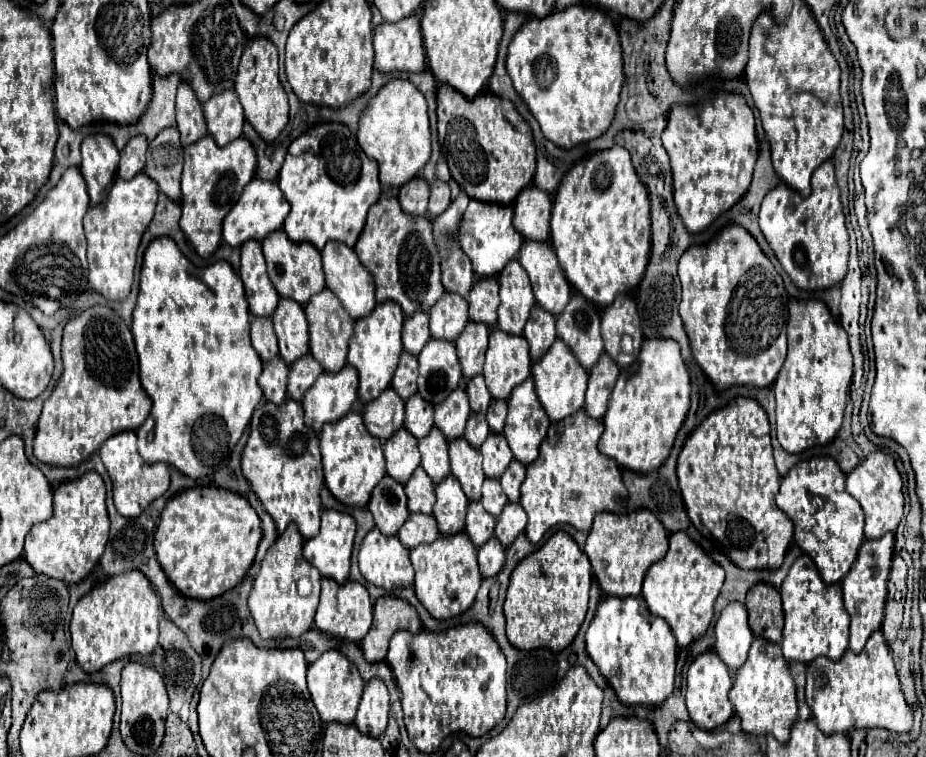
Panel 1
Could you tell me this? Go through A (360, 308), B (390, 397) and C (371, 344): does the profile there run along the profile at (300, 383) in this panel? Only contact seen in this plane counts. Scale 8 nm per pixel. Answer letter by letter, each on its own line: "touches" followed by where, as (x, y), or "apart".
A: apart
B: apart
C: apart

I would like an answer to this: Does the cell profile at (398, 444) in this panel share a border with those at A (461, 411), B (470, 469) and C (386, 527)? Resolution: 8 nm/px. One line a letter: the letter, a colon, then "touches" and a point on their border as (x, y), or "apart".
A: apart
B: apart
C: touches (394, 478)

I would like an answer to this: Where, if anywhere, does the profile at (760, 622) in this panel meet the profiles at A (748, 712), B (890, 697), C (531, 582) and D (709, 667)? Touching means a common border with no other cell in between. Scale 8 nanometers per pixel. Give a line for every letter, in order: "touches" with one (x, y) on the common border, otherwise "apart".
A: touches (767, 640)
B: apart
C: apart
D: apart

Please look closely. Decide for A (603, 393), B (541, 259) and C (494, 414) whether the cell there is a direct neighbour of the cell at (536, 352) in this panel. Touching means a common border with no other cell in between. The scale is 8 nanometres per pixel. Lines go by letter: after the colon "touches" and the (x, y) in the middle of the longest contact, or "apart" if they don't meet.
A: apart
B: touches (546, 310)
C: apart

